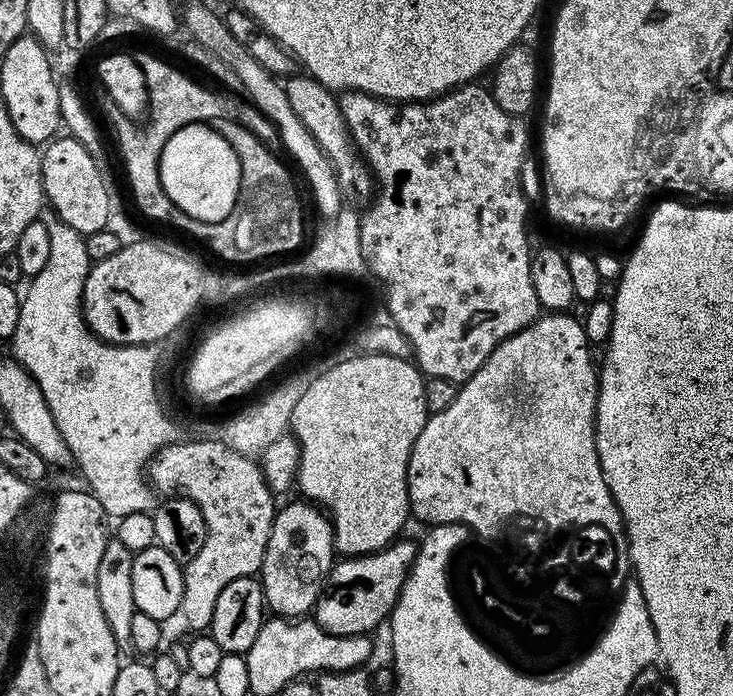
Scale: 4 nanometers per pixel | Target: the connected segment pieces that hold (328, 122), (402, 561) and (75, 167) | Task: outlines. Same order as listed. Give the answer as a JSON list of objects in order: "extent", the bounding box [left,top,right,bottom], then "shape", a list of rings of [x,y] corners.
[{"extent":[283,72,374,201],"shape":[[[304,72],[287,77],[283,88],[290,100],[291,109],[301,119],[302,125],[310,130],[318,146],[325,152],[326,158],[333,164],[338,186],[341,187],[343,195],[349,201],[350,199],[367,201],[374,188],[374,177],[368,165],[364,163],[363,156],[356,151],[356,145],[352,143],[352,136],[348,133],[348,127],[342,118],[337,93],[333,89],[322,86],[322,82],[318,82]]]},{"extent":[314,539,418,638],"shape":[[[397,539],[389,544],[387,548],[370,552],[366,556],[350,556],[333,563],[330,578],[324,581],[324,588],[320,591],[320,597],[316,599],[314,609],[316,625],[323,632],[328,632],[333,638],[368,636],[383,620],[385,623],[391,617],[394,606],[400,597],[402,586],[408,577],[408,572],[411,571],[412,564],[416,561],[418,551],[415,543],[411,544],[410,541],[404,539]]]},{"extent":[40,136,110,235],"shape":[[[58,136],[55,137],[52,141],[49,141],[48,144],[46,144],[43,147],[42,153],[41,153],[41,159],[40,159],[40,169],[42,170],[42,176],[43,176],[43,186],[44,186],[44,193],[45,193],[45,199],[48,201],[49,207],[53,207],[53,213],[59,217],[61,220],[61,223],[66,224],[70,226],[74,230],[78,230],[80,235],[88,235],[90,233],[98,233],[103,232],[109,227],[109,220],[110,220],[110,194],[108,192],[108,188],[104,182],[104,178],[101,174],[101,172],[98,170],[99,163],[97,162],[97,159],[93,158],[89,152],[87,152],[87,148],[82,145],[80,141],[77,139],[71,137],[71,136]]]}]

